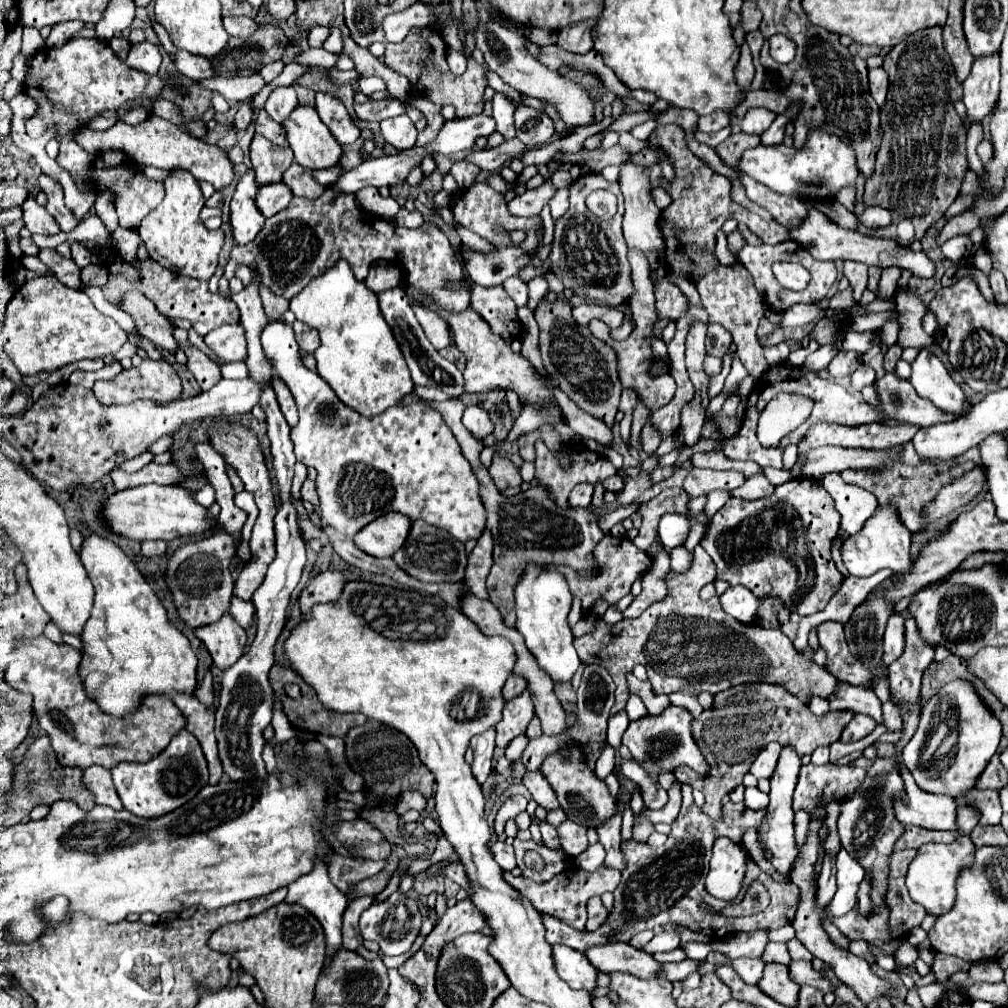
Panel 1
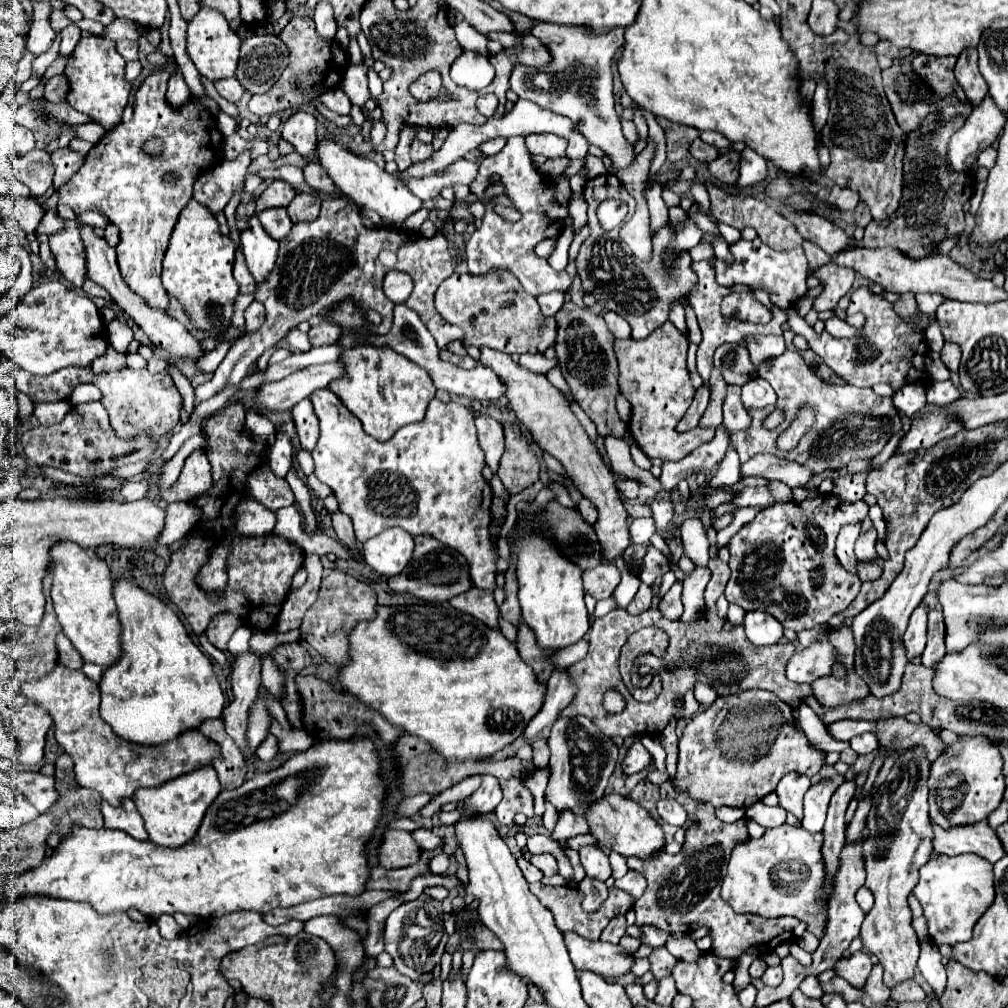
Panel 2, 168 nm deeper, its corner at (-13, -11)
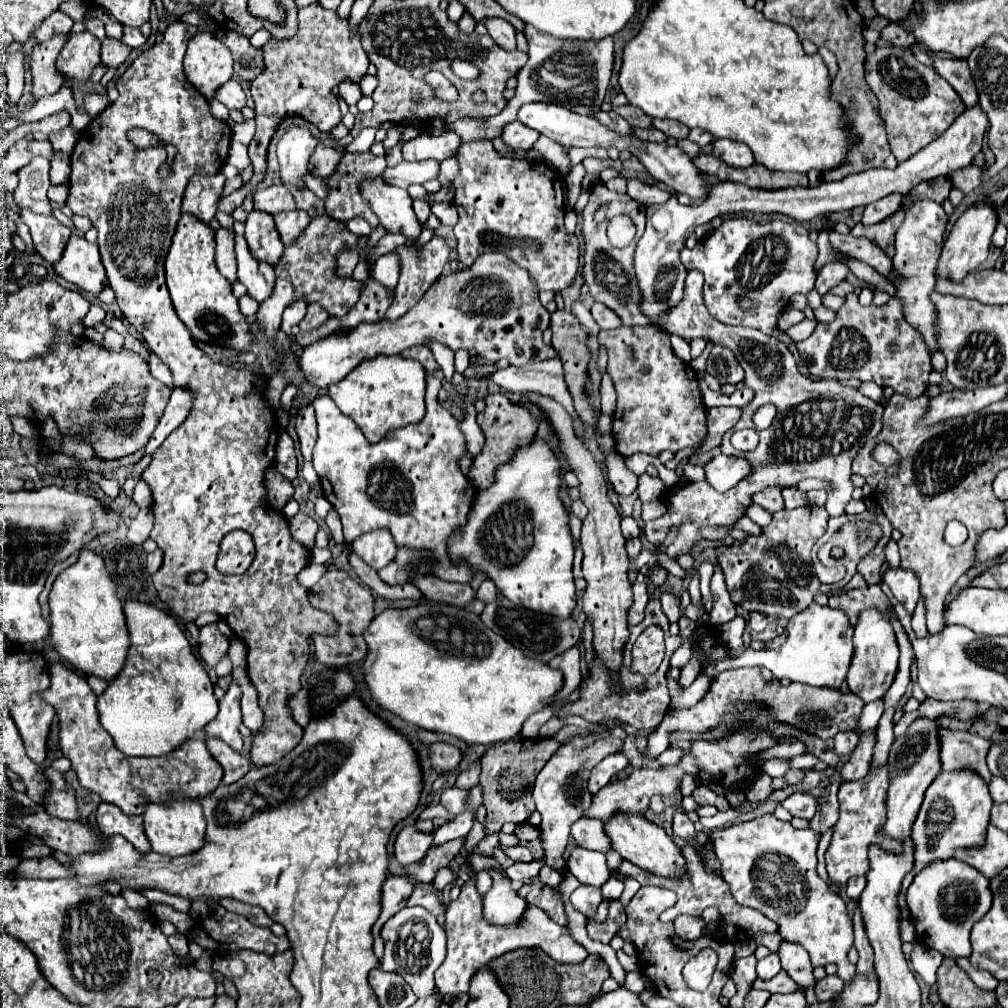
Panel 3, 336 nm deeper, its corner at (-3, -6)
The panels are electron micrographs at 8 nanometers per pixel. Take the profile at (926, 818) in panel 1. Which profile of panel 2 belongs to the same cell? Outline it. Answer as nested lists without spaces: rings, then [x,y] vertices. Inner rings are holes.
[[[976,822],[976,826],[952,826],[952,830],[944,830],[942,826],[932,826],[934,828],[934,850],[946,856],[956,856],[956,854],[978,854],[986,858],[988,862],[996,862],[1006,852],[1002,850],[1002,844],[996,836],[996,832],[988,826],[988,822]]]

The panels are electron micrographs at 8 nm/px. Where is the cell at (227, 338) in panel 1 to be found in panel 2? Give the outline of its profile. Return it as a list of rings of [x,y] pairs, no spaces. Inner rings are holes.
[[[254,300],[254,302],[246,308],[244,318],[246,318],[246,334],[254,334],[254,332],[262,326],[262,322],[264,322],[264,318],[266,318],[264,306],[262,306],[258,300]]]

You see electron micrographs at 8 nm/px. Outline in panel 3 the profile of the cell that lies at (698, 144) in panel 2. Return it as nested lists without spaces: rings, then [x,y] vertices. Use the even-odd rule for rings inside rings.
[[[652,119],[652,127],[664,131],[668,137],[674,137],[674,139],[686,139],[688,135],[688,127],[674,119]]]

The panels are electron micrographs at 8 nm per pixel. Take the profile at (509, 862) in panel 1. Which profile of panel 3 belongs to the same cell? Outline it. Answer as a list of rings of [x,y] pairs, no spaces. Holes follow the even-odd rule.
[[[530,861],[530,863],[514,863],[512,867],[506,869],[508,877],[514,881],[522,881],[522,879],[530,879],[536,877],[540,873],[540,863],[538,861]]]

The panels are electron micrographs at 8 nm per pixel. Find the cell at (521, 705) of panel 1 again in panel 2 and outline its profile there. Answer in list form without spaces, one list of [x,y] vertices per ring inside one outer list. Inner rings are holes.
[[[554,670],[546,684],[544,706],[538,710],[538,714],[532,718],[532,722],[528,722],[528,726],[524,728],[522,740],[530,742],[536,736],[540,736],[548,726],[552,726],[554,720],[560,716],[560,712],[574,698],[574,694],[576,694],[576,686],[568,680],[566,670]]]

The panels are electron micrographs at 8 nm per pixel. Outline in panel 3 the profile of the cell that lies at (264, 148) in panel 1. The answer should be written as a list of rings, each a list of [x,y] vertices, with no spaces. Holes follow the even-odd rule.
[[[276,185],[276,187],[258,189],[254,193],[254,209],[276,215],[276,213],[282,213],[282,211],[296,209],[296,201],[284,185]]]

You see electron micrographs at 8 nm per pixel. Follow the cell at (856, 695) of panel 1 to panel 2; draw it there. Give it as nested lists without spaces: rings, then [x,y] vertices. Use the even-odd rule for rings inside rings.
[[[880,718],[874,728],[880,746],[890,750],[912,750],[912,746],[924,746],[928,760],[934,762],[946,744],[942,744],[936,732],[926,724],[912,724],[906,718]]]

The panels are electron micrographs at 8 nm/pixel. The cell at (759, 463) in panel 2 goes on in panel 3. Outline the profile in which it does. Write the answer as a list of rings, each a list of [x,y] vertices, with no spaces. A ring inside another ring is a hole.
[[[716,455],[712,461],[704,465],[706,471],[706,481],[718,491],[724,493],[730,487],[734,487],[742,477],[748,475],[750,463],[740,457],[726,457],[726,455]]]

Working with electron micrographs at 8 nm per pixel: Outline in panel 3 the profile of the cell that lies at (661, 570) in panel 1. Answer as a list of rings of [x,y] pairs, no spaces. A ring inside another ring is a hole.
[[[662,593],[660,601],[662,601],[662,611],[664,611],[664,615],[668,617],[670,623],[674,623],[674,621],[678,621],[678,619],[682,617],[682,611],[680,611],[680,605],[678,605],[678,599],[676,599],[672,593]]]

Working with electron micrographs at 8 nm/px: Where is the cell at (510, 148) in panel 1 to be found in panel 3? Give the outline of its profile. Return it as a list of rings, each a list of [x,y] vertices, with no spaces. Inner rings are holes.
[[[434,159],[418,161],[418,163],[402,161],[400,165],[388,167],[384,171],[384,181],[388,185],[396,185],[396,187],[408,189],[414,183],[422,185],[422,183],[426,183],[430,179],[436,179],[438,177],[438,171],[440,171],[440,163],[434,161]]]

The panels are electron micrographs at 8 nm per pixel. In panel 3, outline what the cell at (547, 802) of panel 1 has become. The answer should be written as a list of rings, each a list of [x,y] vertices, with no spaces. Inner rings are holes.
[[[586,817],[578,819],[572,825],[572,837],[576,845],[584,849],[592,849],[600,853],[608,853],[612,849],[610,837],[604,833],[604,823],[598,819],[586,819]]]

